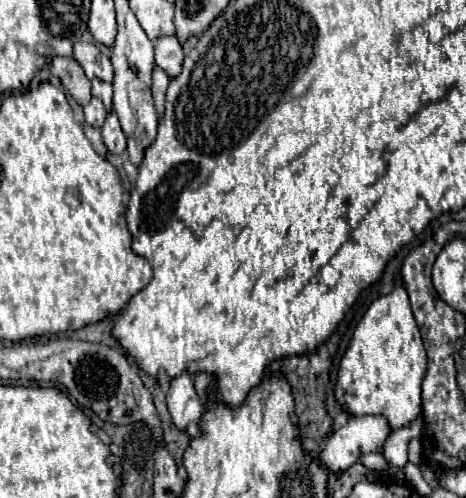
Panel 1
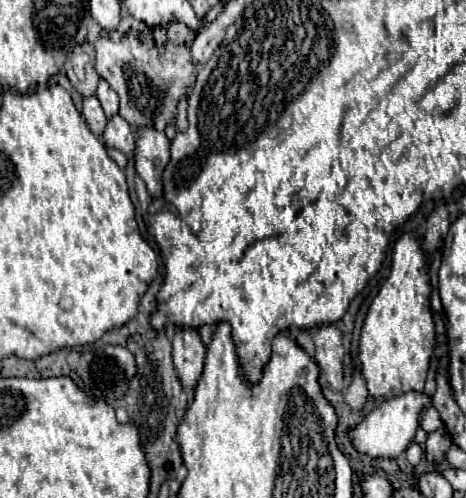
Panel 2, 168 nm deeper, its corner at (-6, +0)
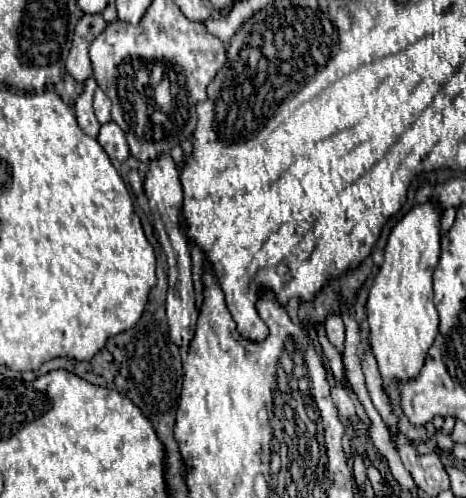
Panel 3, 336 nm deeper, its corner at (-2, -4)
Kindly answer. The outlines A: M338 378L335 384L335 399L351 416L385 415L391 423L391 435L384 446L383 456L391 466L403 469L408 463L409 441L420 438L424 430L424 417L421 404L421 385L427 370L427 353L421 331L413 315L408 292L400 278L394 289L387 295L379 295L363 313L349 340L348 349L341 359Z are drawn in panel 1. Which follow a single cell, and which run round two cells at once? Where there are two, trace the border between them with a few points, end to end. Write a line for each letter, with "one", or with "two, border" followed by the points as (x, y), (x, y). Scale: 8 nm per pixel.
A: two, border (420, 414), (409, 423), (399, 426), (392, 431)

